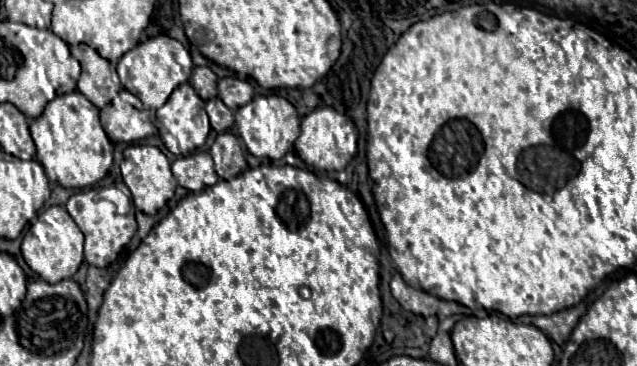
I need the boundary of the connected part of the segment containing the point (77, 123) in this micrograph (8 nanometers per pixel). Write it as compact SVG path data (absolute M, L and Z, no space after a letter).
M79 91L49 101L45 111L29 121L29 129L37 147L35 157L51 181L67 189L83 189L95 185L107 175L113 145L99 123L99 109Z

